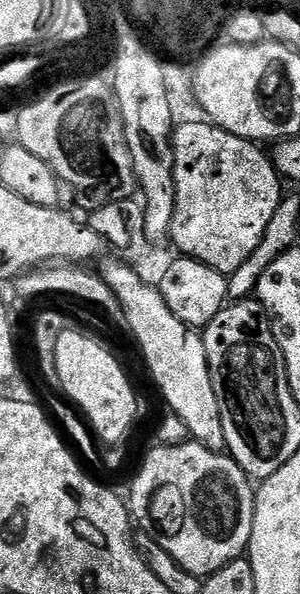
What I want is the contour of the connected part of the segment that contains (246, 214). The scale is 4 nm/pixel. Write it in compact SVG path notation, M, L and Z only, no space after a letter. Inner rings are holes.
M200 120L178 124L173 131L173 182L177 188L177 202L167 233L169 237L173 236L178 254L195 257L204 265L228 275L247 263L255 247L259 247L259 241L267 231L267 223L271 223L271 217L281 202L282 178L270 154L268 157L260 144L231 135L208 120Z

